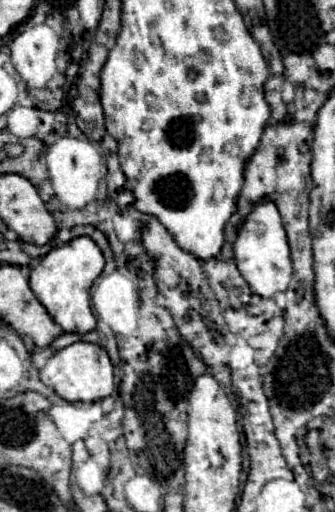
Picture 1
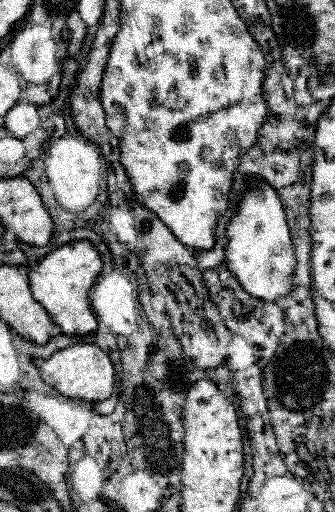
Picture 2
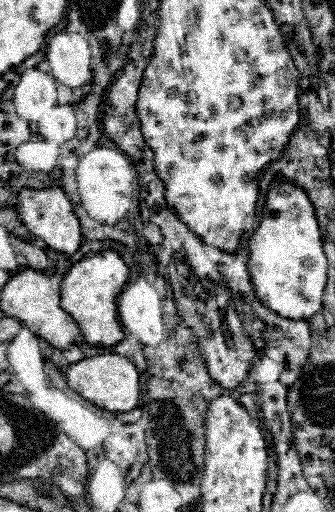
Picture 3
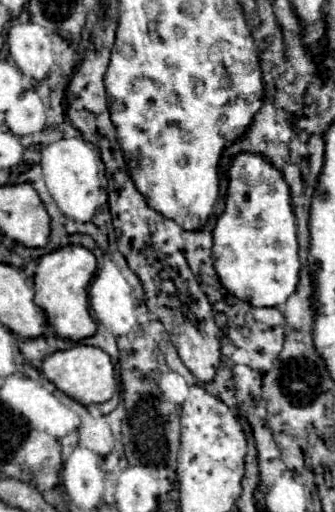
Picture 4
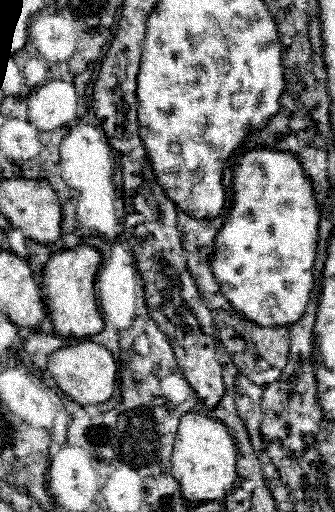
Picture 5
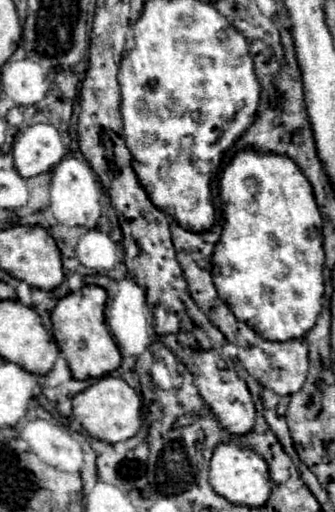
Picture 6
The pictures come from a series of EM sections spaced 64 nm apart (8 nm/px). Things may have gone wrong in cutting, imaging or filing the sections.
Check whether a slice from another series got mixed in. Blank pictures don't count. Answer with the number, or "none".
none

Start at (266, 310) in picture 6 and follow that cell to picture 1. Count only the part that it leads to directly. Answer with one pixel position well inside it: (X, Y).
(262, 252)

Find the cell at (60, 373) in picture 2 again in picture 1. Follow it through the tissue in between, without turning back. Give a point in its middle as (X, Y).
(82, 373)

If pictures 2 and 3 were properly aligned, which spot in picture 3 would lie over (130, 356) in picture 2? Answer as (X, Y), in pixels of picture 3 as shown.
(156, 366)

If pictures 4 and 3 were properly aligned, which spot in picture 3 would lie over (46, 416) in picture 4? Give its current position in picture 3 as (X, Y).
(70, 423)

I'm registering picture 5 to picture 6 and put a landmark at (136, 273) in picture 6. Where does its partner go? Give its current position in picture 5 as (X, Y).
(132, 241)

